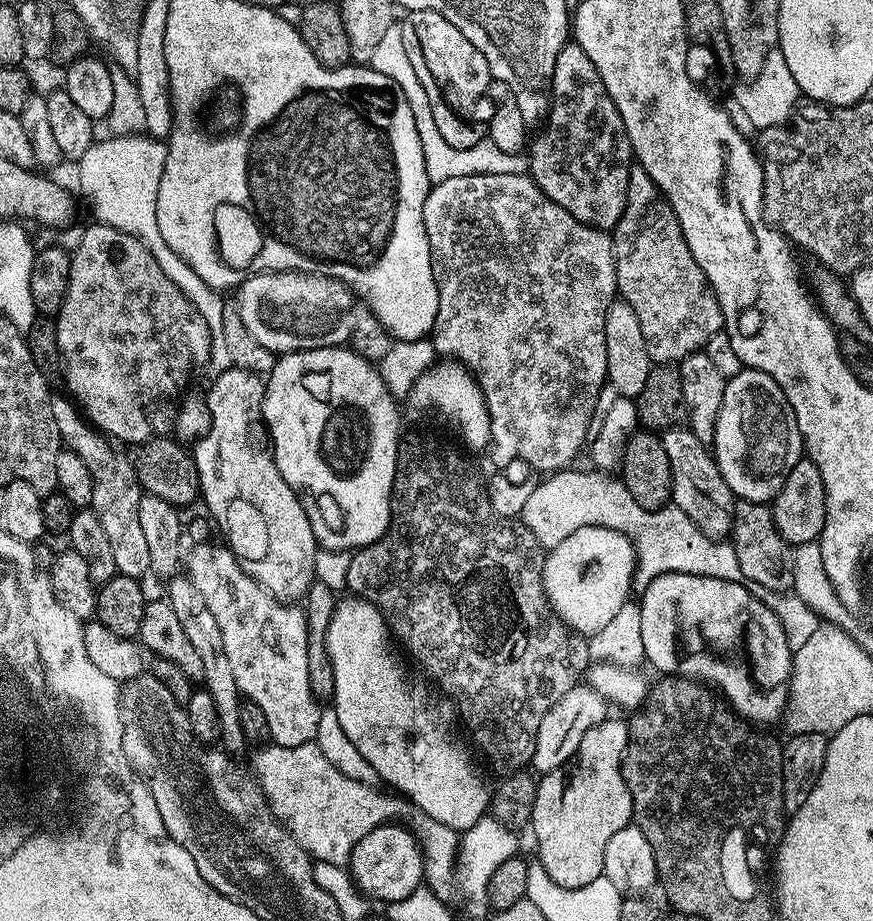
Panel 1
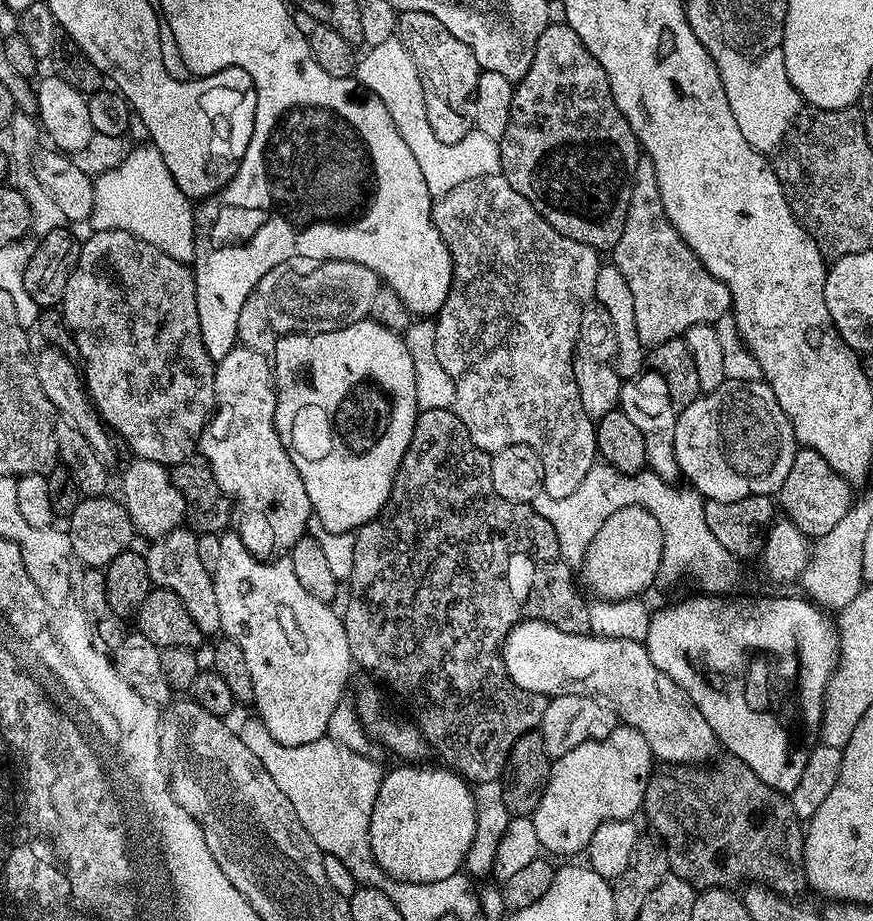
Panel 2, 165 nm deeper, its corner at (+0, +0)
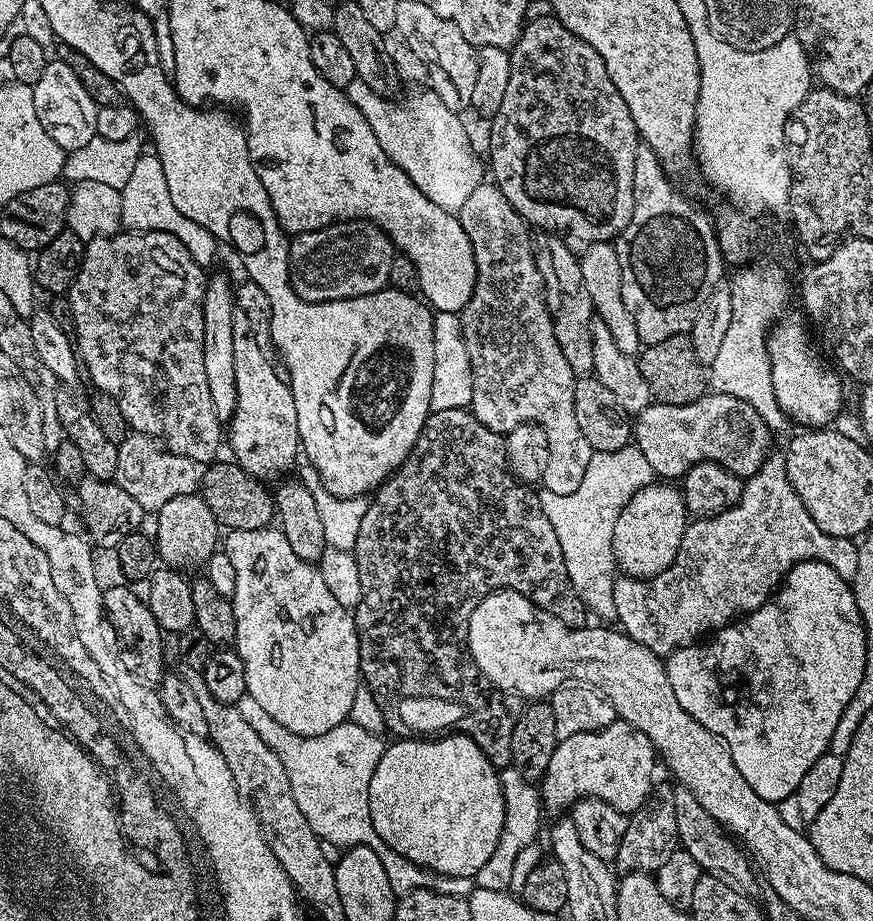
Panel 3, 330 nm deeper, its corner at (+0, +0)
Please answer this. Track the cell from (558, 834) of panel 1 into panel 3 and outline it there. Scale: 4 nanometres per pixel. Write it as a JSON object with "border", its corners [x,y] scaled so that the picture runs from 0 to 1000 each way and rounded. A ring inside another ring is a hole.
{"border":[[[708,780],[690,793],[653,797],[653,801],[638,807],[635,819],[630,819],[630,832],[625,832],[623,845],[616,851],[619,868],[627,876],[629,873],[632,877],[651,879],[670,864],[684,864],[710,882],[723,884],[747,859],[751,830],[754,834],[751,813],[745,801]]]}

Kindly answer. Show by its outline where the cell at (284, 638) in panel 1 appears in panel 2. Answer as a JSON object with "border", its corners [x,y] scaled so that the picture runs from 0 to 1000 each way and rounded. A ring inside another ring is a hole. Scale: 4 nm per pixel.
{"border":[[[270,575],[258,577],[252,587],[254,598],[250,619],[242,621],[245,645],[250,649],[252,681],[255,689],[273,697],[277,710],[282,710],[286,736],[291,736],[291,769],[298,772],[296,781],[323,810],[346,810],[372,802],[378,777],[387,762],[395,759],[394,746],[405,726],[403,702],[396,693],[391,666],[384,664],[377,653],[360,649],[360,645],[341,632],[333,607],[299,608],[282,595]]]}

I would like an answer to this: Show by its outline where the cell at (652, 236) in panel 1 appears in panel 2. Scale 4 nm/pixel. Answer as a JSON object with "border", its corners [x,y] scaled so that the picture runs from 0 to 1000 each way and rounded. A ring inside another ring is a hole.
{"border":[[[737,167],[726,180],[722,224],[703,277],[706,291],[712,293],[722,309],[722,319],[726,322],[726,350],[731,354],[731,367],[739,376],[773,369],[782,366],[790,354],[819,353],[822,345],[835,342],[838,333],[836,315],[809,293],[795,271],[790,271],[777,250],[772,250],[758,224],[749,176]]]}

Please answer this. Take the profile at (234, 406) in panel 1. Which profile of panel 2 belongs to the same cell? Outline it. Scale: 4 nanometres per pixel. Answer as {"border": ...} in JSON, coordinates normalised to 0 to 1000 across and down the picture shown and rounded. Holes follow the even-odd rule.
{"border":[[[281,376],[266,378],[263,384],[259,384],[259,389],[247,395],[245,428],[247,441],[234,470],[229,472],[228,494],[242,506],[250,528],[254,528],[254,532],[268,541],[273,565],[275,560],[273,577],[282,595],[299,608],[324,605],[333,600],[339,590],[354,577],[360,557],[346,523],[346,515],[341,515],[332,493],[325,488],[321,468],[316,465],[314,400],[308,388]]]}

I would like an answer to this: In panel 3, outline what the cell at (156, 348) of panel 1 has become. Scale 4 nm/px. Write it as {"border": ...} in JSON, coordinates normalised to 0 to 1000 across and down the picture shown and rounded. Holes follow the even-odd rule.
{"border":[[[139,250],[132,256],[113,256],[100,262],[96,266],[96,279],[92,286],[89,298],[85,302],[82,312],[76,320],[82,340],[85,341],[85,377],[89,390],[109,420],[120,425],[135,436],[140,452],[152,469],[162,469],[174,474],[192,490],[208,493],[227,505],[237,506],[249,498],[254,486],[254,458],[250,450],[245,450],[245,436],[241,432],[241,418],[236,416],[236,389],[234,388],[234,309],[236,307],[235,292],[222,280],[218,280],[218,271],[208,267],[205,256],[200,252],[160,252]]]}

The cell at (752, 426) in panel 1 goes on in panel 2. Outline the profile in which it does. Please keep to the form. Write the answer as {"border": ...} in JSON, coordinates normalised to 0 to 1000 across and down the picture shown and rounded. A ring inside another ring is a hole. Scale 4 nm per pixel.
{"border":[[[874,412],[864,415],[830,413],[822,423],[808,426],[785,443],[778,444],[772,463],[772,497],[779,507],[779,516],[808,543],[818,545],[845,545],[845,541],[884,539],[892,535],[905,506],[914,490],[912,472],[905,463],[905,454],[891,441],[887,423]]]}

